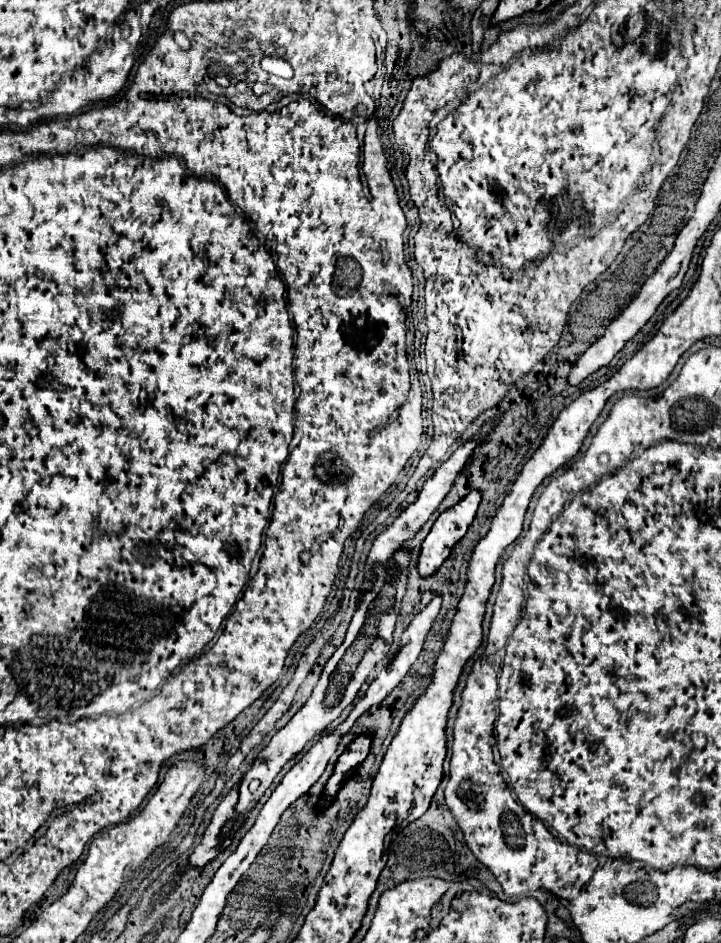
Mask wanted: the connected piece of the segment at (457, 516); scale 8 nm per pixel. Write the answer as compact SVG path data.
M474 490L462 502L458 502L456 506L438 516L438 520L434 522L430 534L424 538L420 548L418 574L422 578L432 576L440 568L440 564L448 558L452 546L466 534L468 526L476 516L480 496L482 494Z

